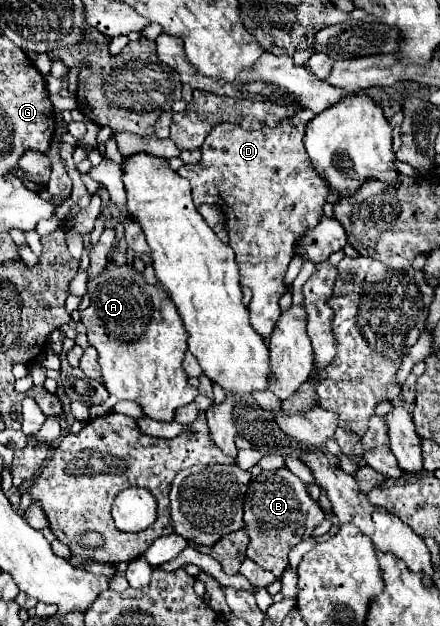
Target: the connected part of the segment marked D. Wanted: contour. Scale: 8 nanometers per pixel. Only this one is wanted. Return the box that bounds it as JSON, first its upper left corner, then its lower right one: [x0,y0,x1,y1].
[176,111,330,339]

